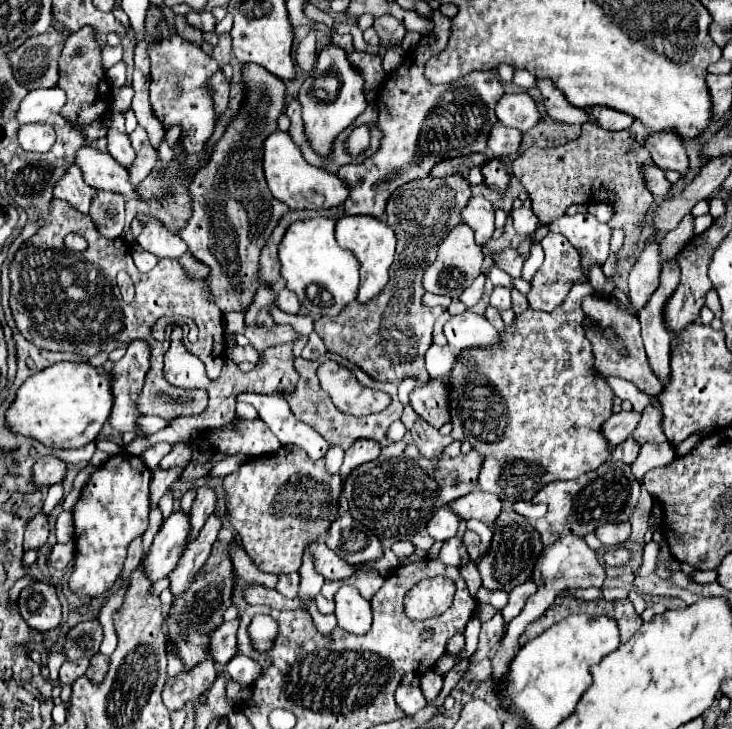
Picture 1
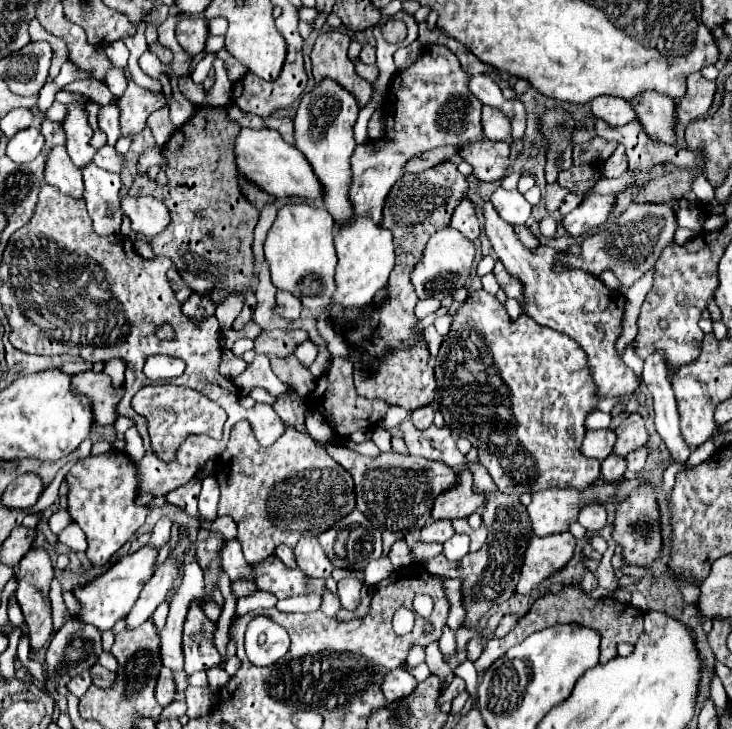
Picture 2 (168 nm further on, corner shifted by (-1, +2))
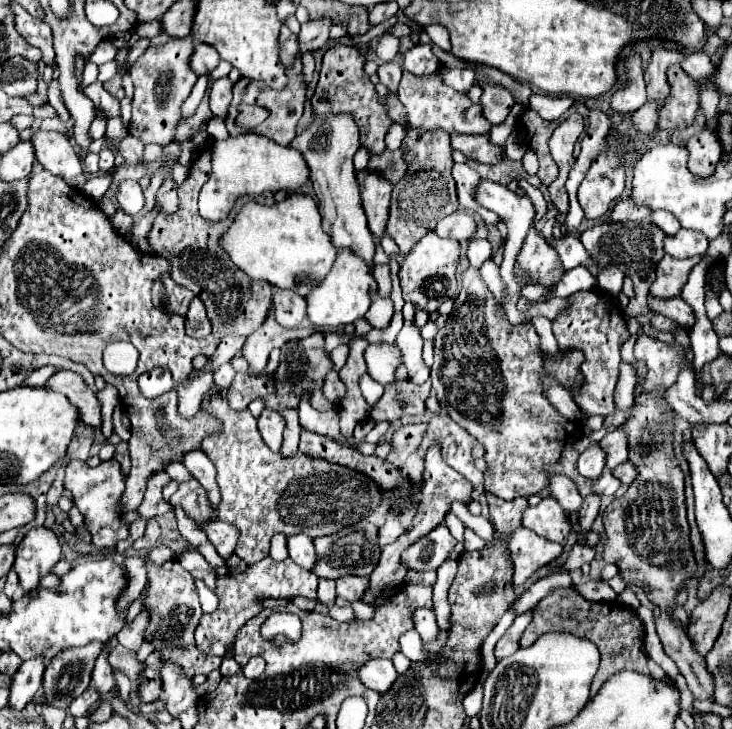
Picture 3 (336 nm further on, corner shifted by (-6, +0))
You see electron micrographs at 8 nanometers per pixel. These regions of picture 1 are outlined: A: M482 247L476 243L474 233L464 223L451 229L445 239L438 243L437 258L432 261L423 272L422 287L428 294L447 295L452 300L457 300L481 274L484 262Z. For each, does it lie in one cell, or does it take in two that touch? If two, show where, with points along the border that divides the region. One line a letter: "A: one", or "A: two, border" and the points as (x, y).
A: one

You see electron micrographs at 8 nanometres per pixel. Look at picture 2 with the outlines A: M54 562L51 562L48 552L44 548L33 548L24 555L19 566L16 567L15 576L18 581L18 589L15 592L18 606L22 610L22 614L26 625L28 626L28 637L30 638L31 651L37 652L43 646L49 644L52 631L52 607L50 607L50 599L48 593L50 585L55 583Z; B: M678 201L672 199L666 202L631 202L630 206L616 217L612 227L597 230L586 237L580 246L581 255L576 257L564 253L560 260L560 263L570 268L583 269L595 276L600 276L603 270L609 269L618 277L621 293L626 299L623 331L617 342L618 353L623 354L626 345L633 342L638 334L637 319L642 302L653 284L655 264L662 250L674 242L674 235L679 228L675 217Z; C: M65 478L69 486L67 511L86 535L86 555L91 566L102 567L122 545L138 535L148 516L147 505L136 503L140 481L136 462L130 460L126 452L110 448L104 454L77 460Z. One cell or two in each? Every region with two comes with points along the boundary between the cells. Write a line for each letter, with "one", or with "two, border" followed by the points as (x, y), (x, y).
A: one
B: two, border (654, 268), (650, 268), (636, 280), (624, 294)
C: one

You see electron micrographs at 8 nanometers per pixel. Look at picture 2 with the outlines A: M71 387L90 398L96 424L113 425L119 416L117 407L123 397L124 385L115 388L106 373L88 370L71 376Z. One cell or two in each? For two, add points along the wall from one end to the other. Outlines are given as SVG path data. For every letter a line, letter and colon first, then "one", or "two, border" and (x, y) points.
A: one

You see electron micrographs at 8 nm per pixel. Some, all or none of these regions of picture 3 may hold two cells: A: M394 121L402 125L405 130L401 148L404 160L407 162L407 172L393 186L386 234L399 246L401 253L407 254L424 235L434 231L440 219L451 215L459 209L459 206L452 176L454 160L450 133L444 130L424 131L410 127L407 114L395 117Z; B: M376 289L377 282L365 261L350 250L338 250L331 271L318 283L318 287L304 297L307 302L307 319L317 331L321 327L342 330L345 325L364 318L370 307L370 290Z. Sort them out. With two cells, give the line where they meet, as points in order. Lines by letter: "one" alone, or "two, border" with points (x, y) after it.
A: one
B: one

